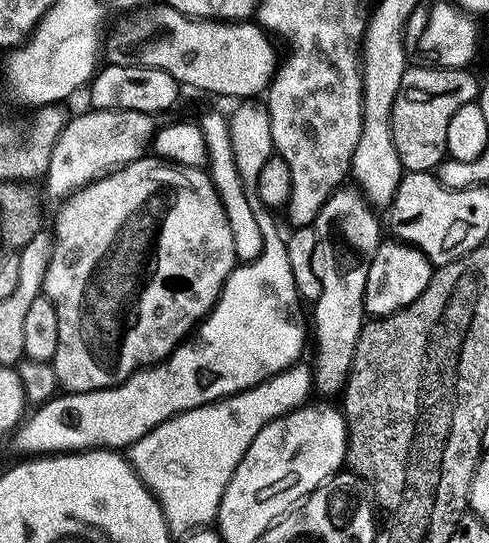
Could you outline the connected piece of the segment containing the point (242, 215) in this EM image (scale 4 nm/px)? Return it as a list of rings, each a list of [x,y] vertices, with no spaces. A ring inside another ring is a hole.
[[[207,115],[201,120],[203,140],[208,149],[209,174],[221,201],[227,210],[227,216],[233,229],[233,245],[235,246],[235,257],[240,264],[256,263],[263,255],[263,247],[267,244],[265,227],[259,224],[255,216],[256,204],[252,196],[243,188],[241,173],[238,171],[237,161],[234,157],[234,147],[231,141],[231,124],[228,116]]]

